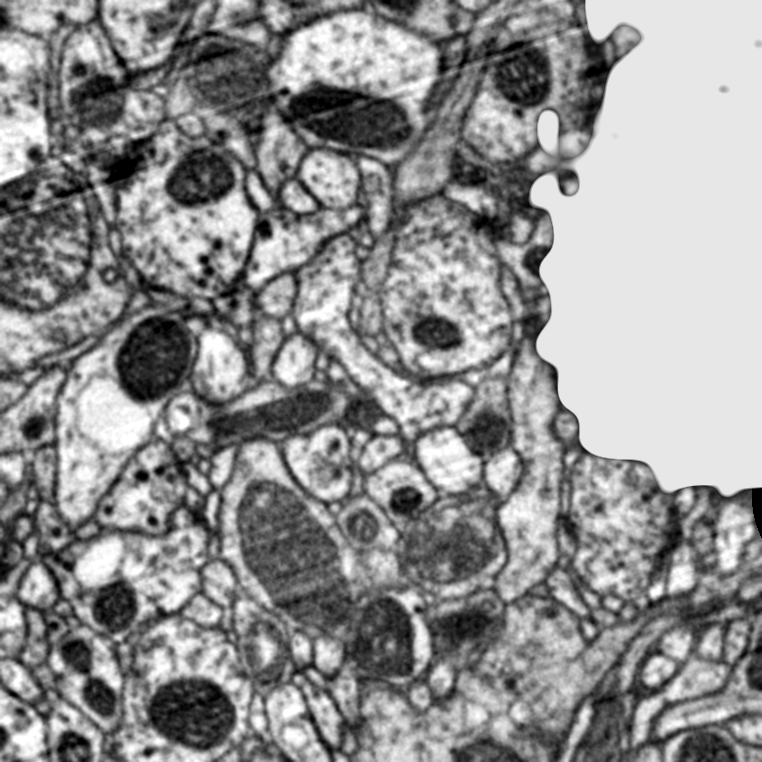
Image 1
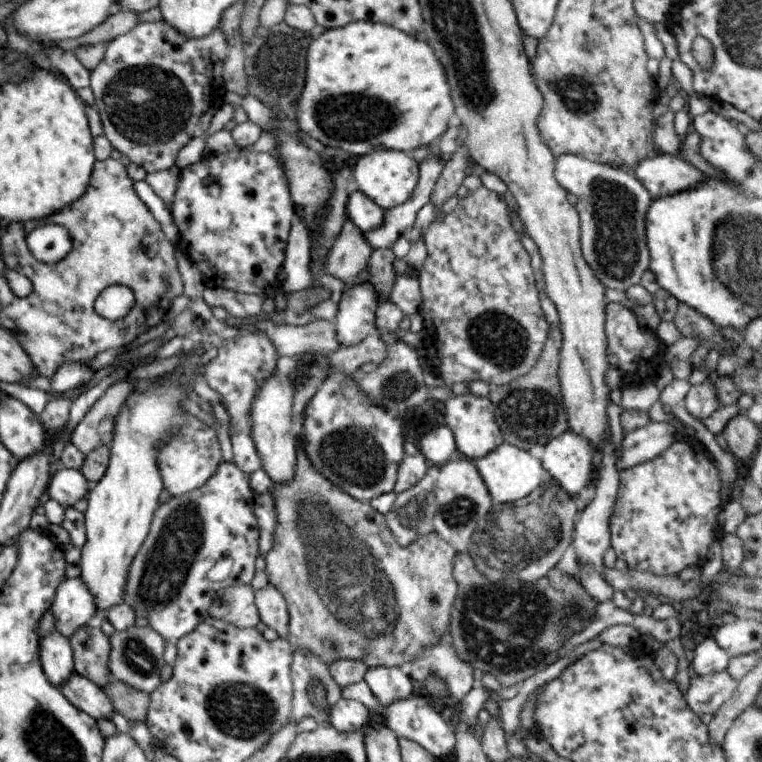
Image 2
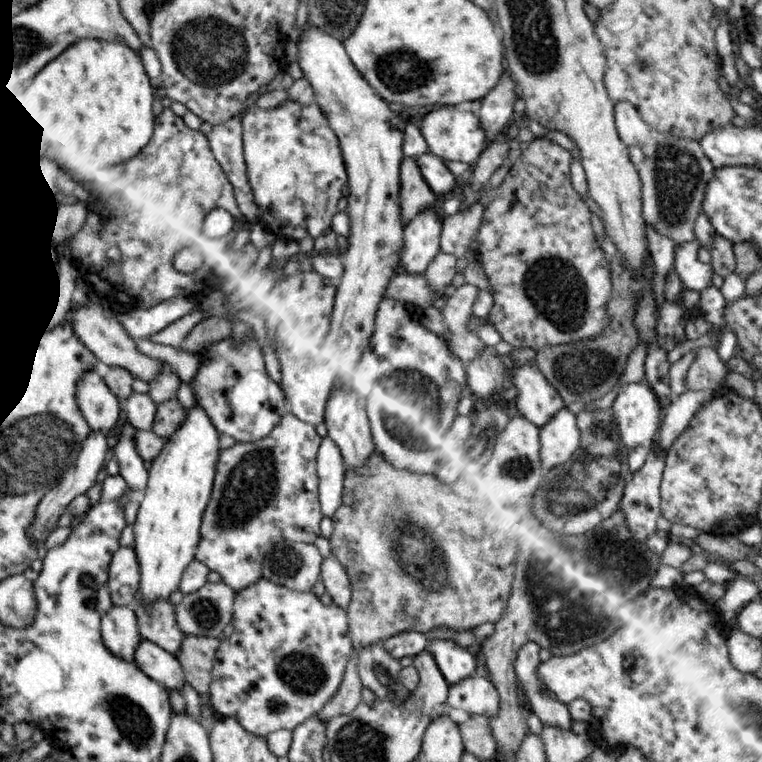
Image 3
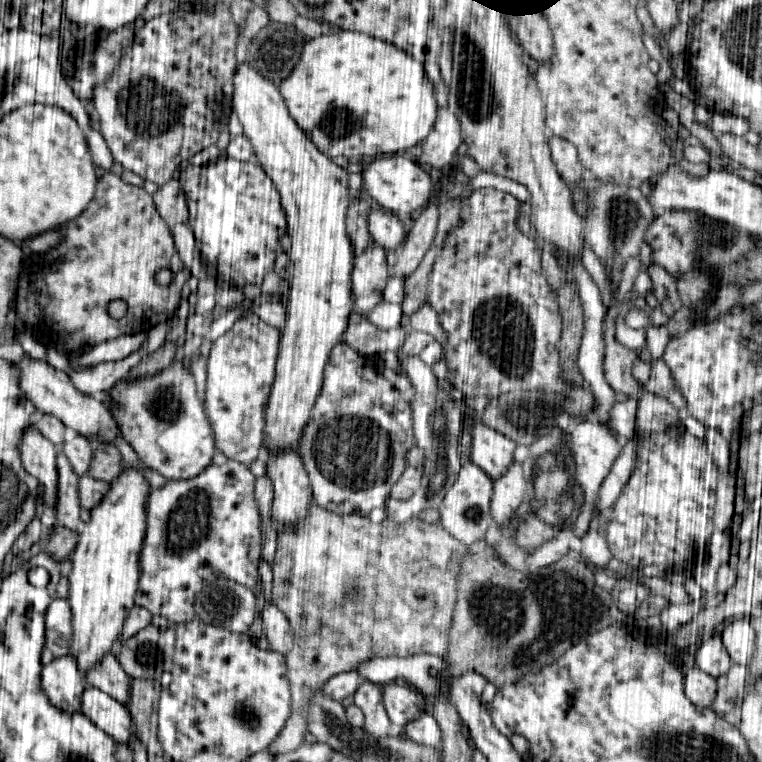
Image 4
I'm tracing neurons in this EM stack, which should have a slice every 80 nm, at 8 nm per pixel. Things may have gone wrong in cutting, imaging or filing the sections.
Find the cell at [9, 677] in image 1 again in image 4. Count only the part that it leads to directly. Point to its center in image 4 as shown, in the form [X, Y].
[111, 715]

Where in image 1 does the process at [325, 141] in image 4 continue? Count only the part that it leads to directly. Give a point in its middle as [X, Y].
[349, 82]

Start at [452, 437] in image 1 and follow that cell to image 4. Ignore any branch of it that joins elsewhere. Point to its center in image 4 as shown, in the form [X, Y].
[509, 493]

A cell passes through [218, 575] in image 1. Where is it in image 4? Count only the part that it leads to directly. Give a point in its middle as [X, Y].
[278, 628]

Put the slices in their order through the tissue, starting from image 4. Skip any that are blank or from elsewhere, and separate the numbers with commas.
4, 3, 2, 1

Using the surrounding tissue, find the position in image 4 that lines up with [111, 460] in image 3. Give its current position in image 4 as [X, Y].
[47, 506]

